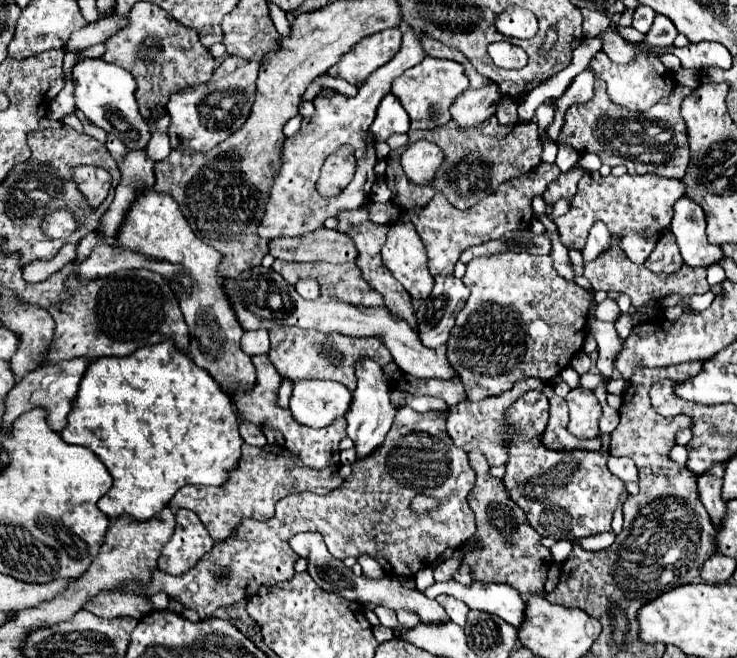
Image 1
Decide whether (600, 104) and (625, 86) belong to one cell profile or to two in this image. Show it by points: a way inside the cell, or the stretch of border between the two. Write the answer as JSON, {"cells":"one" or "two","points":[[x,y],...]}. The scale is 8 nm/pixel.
{"cells":"two","points":[[596,78],[601,78],[606,83],[609,99],[613,103],[633,111],[647,111],[647,109],[654,107],[658,100],[671,94],[674,81]]}

